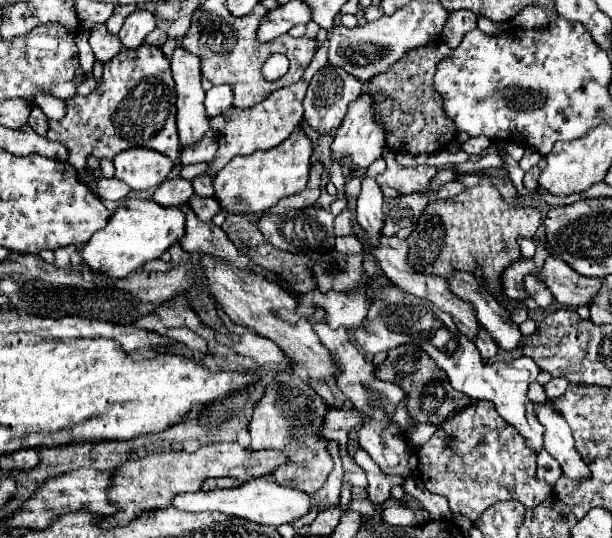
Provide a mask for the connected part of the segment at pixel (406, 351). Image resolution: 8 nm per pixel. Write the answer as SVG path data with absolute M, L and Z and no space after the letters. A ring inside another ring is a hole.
M399 345L391 349L385 363L375 369L375 377L381 381L397 383L405 391L407 409L413 415L413 419L417 419L419 423L439 425L449 413L463 409L471 403L471 399L465 397L465 393L459 393L449 385L445 373L441 373L435 361L423 349L419 349L419 345Z

